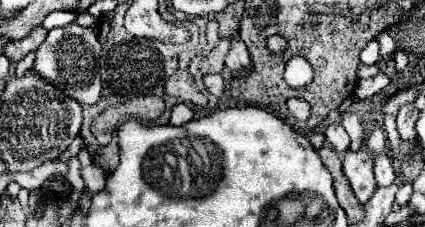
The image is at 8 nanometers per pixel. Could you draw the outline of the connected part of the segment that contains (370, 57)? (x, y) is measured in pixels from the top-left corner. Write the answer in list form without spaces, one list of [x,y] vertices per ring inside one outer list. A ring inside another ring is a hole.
[[[370,41],[366,45],[366,49],[360,53],[360,61],[364,65],[376,65],[380,61],[380,53],[378,53],[378,43],[376,41]]]

